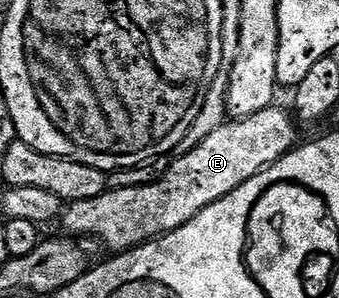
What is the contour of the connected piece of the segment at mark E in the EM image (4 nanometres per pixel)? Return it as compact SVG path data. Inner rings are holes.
M274 105L246 119L222 123L186 156L174 158L165 174L153 182L141 187L114 187L91 200L70 202L64 208L60 226L65 226L70 236L92 237L109 253L132 251L150 239L160 239L187 225L204 207L215 205L215 201L227 197L298 146L298 124L286 111Z

